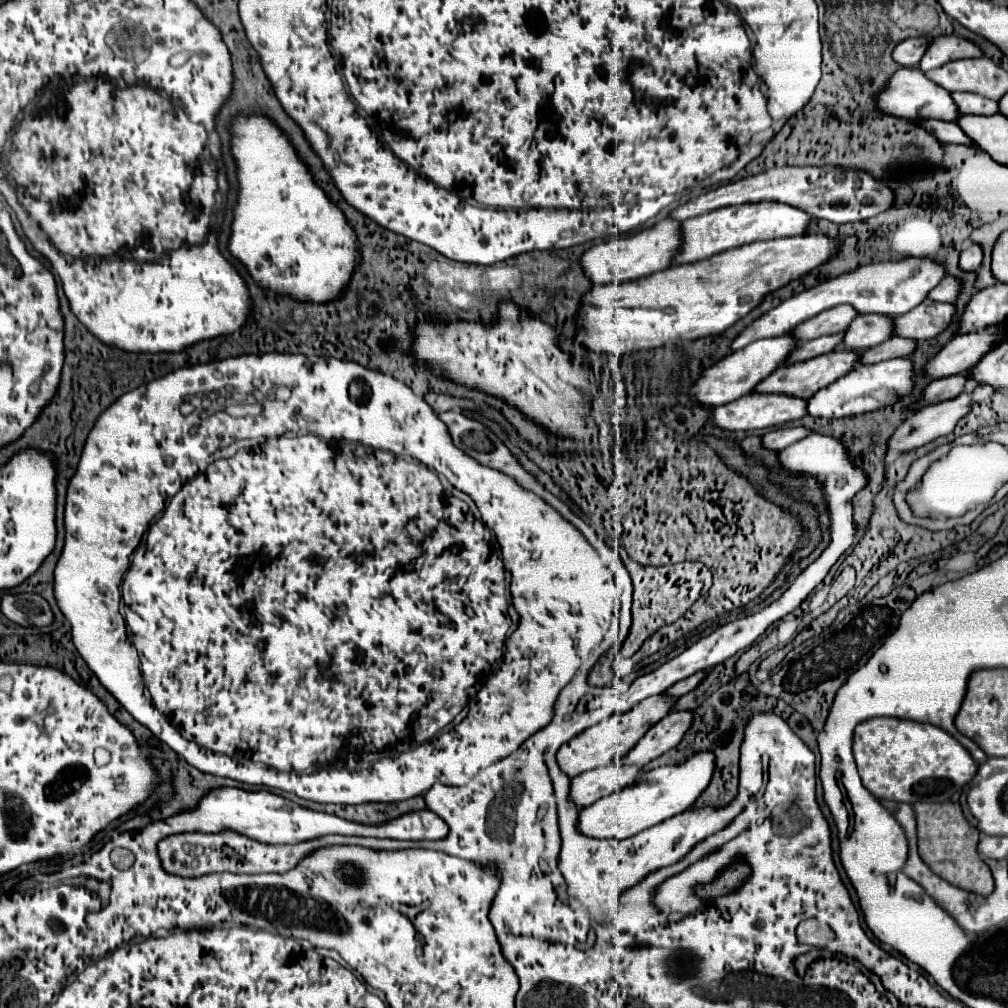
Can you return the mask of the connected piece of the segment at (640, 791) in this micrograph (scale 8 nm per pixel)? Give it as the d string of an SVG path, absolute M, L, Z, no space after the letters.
M699 752L697 756L685 760L685 764L653 768L641 774L633 786L627 786L615 794L597 800L589 808L583 808L579 814L579 830L591 838L629 838L693 806L699 794L707 788L711 776L713 756L709 756L709 752Z

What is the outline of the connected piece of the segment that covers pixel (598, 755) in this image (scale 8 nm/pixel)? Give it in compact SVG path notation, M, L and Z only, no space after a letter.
M657 694L657 696L649 696L647 700L641 700L641 704L633 706L629 712L625 714L615 714L607 720L601 720L599 724L583 730L581 734L577 734L573 740L569 740L565 746L559 748L557 752L557 762L561 766L561 770L569 776L575 778L577 774L585 772L585 770L593 770L599 766L607 766L611 762L615 762L617 758L627 756L627 752L645 736L645 732L657 724L665 714L671 712L671 708L675 706L677 700L665 700L665 694Z

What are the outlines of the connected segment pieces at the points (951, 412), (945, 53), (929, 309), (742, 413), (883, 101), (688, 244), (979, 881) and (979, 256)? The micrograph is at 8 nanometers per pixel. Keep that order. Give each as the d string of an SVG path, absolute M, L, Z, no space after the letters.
M961 394L953 400L927 404L919 408L895 430L895 434L889 440L889 448L905 452L953 432L957 420L961 420L971 410L971 404L971 394Z
M951 34L951 36L937 36L931 40L919 68L923 72L927 70L933 70L933 68L941 68L945 66L949 60L961 60L961 58L977 58L977 54L983 56L981 48L963 38L963 36L957 36L957 34Z
M923 300L917 308L895 320L895 336L913 340L935 338L953 322L953 316L955 304Z
M749 392L725 406L717 406L713 410L713 422L719 428L727 428L733 432L739 430L763 430L763 428L771 428L771 426L781 426L785 422L791 420L799 420L803 418L805 412L805 404L807 400L801 400L797 396L779 396L779 394L765 394L765 392Z
M903 68L895 72L889 80L889 86L885 88L885 92L881 92L881 96L877 96L877 100L883 112L901 118L913 118L913 120L927 118L927 120L955 122L961 116L955 100L951 98L951 92L945 92L945 88L939 88L937 84L927 80L927 76L919 68Z
M757 202L757 204L741 204L719 208L717 212L707 212L705 216L695 216L683 222L683 248L675 258L675 264L695 262L711 258L729 248L737 248L743 244L751 244L755 240L773 240L783 236L801 236L809 230L813 218L801 212L799 208L777 204L777 202Z
M917 802L915 806L917 816L917 838L919 838L919 856L929 864L929 868L945 878L947 882L975 892L975 894L991 894L993 892L993 874L989 866L977 852L979 844L979 830L973 828L963 812L959 802L943 802L943 804L927 804Z
M969 244L963 248L961 252L961 260L959 260L959 266L963 270L977 270L981 266L981 260L983 260L983 252L981 252L981 246L979 244Z

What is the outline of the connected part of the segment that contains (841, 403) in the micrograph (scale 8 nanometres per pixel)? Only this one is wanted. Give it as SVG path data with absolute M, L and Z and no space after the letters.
M893 358L879 364L859 364L849 374L829 384L827 388L821 388L813 398L809 398L807 412L811 416L825 416L825 418L857 416L893 406L901 398L909 396L913 390L915 390L915 370L911 358Z

